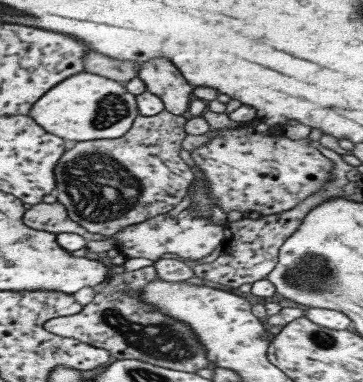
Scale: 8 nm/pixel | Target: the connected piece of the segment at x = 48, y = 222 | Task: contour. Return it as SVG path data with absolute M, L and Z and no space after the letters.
M57 201L51 204L33 204L25 209L22 214L22 223L29 228L43 230L45 232L75 233L87 242L89 240L102 240L101 235L94 235L69 220L65 207Z

